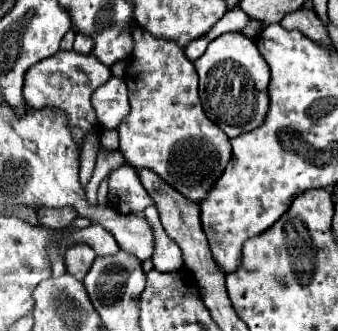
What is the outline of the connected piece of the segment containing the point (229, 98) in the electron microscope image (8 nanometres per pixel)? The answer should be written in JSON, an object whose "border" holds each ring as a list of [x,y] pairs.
{"border":[[[228,32],[214,38],[206,52],[194,62],[200,76],[200,100],[206,116],[224,130],[228,138],[236,138],[244,132],[252,132],[266,120],[268,114],[268,84],[270,68],[258,52],[254,38],[242,32]]]}

